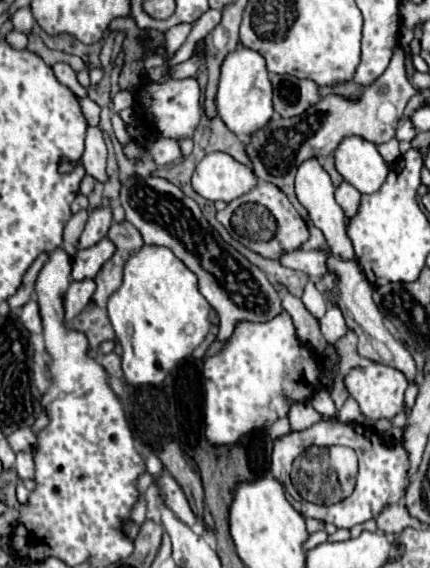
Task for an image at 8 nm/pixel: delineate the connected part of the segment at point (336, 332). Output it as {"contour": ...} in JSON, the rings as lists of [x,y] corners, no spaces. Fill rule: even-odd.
{"contour":[[[332,304],[326,314],[318,320],[320,330],[328,344],[333,344],[348,332],[344,316],[336,304]]]}

